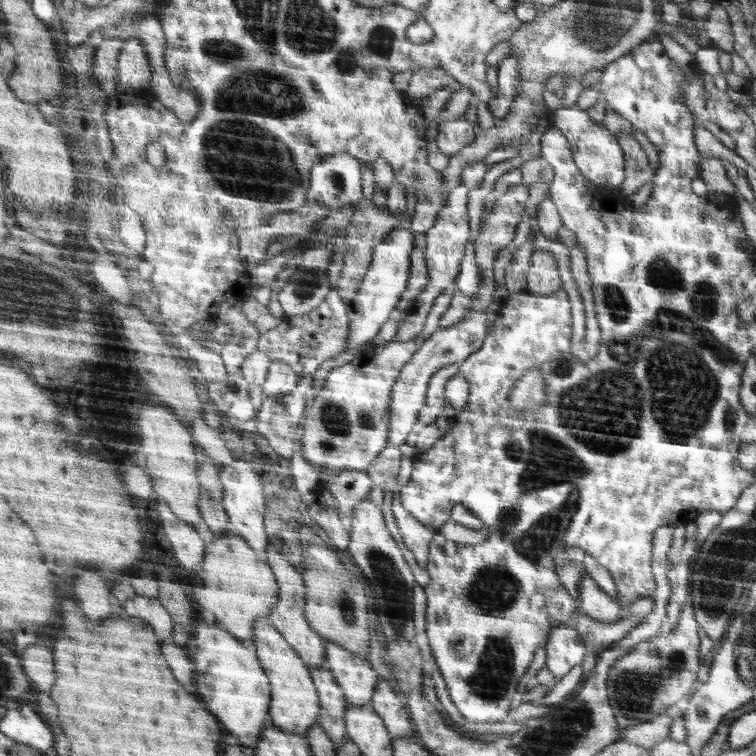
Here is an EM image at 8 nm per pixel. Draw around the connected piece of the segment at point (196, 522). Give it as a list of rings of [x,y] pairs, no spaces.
[[[154,402],[144,406],[140,416],[140,428],[144,434],[144,450],[148,454],[148,470],[154,476],[156,492],[166,500],[170,510],[180,520],[188,522],[198,531],[206,545],[211,543],[218,536],[208,530],[206,522],[198,514],[197,500],[200,496],[200,486],[196,478],[196,456],[194,456],[196,448],[192,444],[190,432],[178,422],[178,418],[166,406],[158,406]]]

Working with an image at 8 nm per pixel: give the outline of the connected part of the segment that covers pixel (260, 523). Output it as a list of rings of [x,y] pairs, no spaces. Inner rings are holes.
[[[236,460],[234,464],[221,467],[221,483],[224,485],[224,496],[221,505],[226,511],[231,529],[240,535],[259,555],[264,556],[269,544],[269,533],[265,529],[265,510],[268,508],[267,497],[264,494],[262,482],[250,464]]]

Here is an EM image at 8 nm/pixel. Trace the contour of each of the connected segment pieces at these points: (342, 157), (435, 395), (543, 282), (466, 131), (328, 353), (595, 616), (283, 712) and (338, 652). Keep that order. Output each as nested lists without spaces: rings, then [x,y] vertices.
[[[340,152],[330,156],[330,160],[321,160],[313,168],[310,200],[322,202],[334,210],[360,200],[363,194],[362,164],[358,158]]]
[[[449,364],[432,375],[428,383],[424,407],[420,409],[420,416],[418,416],[416,426],[414,426],[415,433],[423,426],[432,424],[436,420],[436,416],[447,404],[445,397],[446,383],[452,376],[459,373],[458,364]]]
[[[541,254],[533,256],[530,271],[527,274],[526,290],[541,295],[550,295],[562,290],[561,287],[562,281],[558,275],[555,258]]]
[[[466,116],[458,117],[454,122],[438,122],[437,127],[439,130],[435,143],[438,149],[449,158],[477,138],[474,134],[474,126],[468,122]]]
[[[332,289],[322,304],[312,312],[286,318],[278,326],[259,335],[257,350],[263,352],[270,360],[282,360],[290,364],[300,376],[314,374],[318,367],[333,356],[346,350],[348,330],[348,305],[340,298],[338,291]]]
[[[584,575],[581,578],[578,597],[580,597],[581,614],[586,614],[596,622],[616,623],[617,620],[627,616],[622,613],[616,600],[606,596],[606,593],[594,582],[591,576]]]
[[[269,617],[257,618],[258,622],[254,624],[253,644],[257,649],[257,658],[265,671],[268,673],[270,684],[272,685],[272,702],[269,704],[268,721],[272,722],[278,728],[282,728],[288,734],[296,734],[307,738],[308,728],[314,723],[318,723],[320,712],[320,701],[318,693],[309,673],[309,666],[301,660],[300,654],[289,644],[289,641],[281,635],[276,628],[273,628]]]
[[[325,643],[325,656],[347,702],[358,706],[370,703],[372,693],[380,680],[370,664],[362,656],[351,653],[336,643]]]

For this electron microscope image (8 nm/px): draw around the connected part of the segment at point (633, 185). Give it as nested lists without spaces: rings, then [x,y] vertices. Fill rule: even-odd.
[[[607,110],[600,124],[617,138],[625,156],[625,179],[620,189],[625,196],[632,196],[645,183],[650,182],[658,165],[658,150],[654,144],[632,127],[628,120],[614,110]]]

